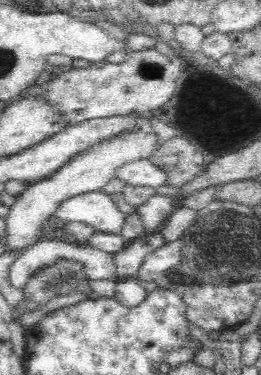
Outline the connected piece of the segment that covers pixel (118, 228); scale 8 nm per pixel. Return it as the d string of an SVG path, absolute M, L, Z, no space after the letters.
M105 192L77 194L61 202L54 216L63 221L79 221L105 235L121 235L126 214Z

